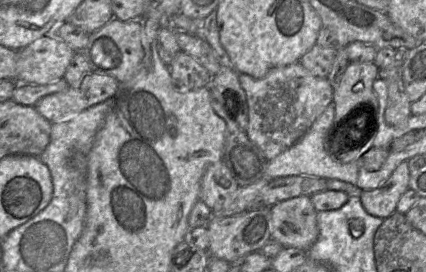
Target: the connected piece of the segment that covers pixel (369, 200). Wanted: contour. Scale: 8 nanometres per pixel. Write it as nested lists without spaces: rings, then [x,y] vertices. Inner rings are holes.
[[[401,162],[385,183],[373,190],[364,190],[360,200],[365,211],[375,217],[386,219],[396,212],[402,195],[409,189],[409,166]]]

